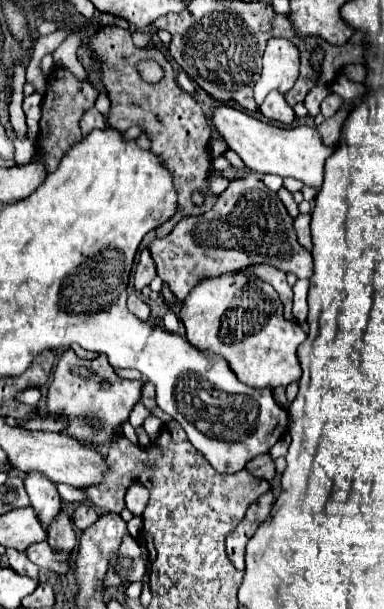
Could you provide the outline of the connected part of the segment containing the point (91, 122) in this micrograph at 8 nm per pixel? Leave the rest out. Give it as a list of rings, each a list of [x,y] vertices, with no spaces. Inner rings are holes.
[[[91,108],[91,110],[87,110],[85,114],[83,114],[83,118],[81,118],[81,132],[83,132],[83,136],[87,136],[87,134],[91,134],[93,130],[103,130],[105,128],[105,118],[95,110],[95,108]]]

